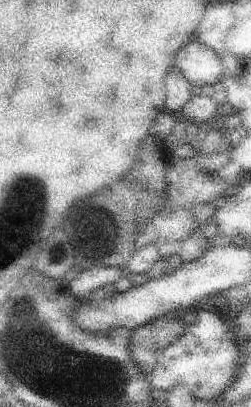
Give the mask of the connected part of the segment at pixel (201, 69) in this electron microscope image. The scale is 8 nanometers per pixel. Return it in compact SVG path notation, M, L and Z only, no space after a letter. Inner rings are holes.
M194 38L176 56L176 65L193 86L212 85L219 88L224 73L223 61L215 51Z

